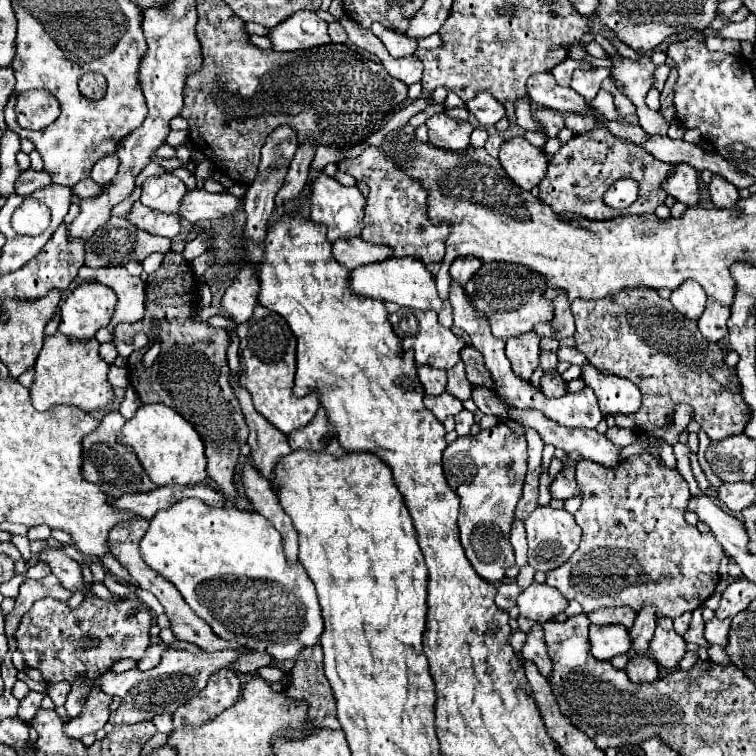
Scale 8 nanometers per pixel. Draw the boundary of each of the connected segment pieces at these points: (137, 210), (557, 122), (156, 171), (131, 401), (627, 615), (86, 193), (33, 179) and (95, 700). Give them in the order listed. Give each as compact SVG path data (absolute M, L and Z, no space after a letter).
M136 200L132 204L132 210L126 214L126 220L130 220L130 224L134 224L136 228L146 230L156 236L174 238L180 232L180 218L178 216L154 212L154 210L142 206L140 200Z
M536 110L536 120L542 122L546 134L550 138L556 138L558 132L564 128L564 116L558 114L558 112L552 112L552 110Z
M152 160L142 172L136 177L136 186L142 186L145 180L149 177L159 176L164 172L164 168L158 164L156 160Z
M128 386L128 388L126 388L126 396L124 396L122 404L120 404L120 414L122 414L124 418L132 418L140 404L142 404L142 402L140 402L136 390L134 390L132 386Z
M602 608L602 610L596 610L596 612L590 612L588 614L590 622L592 624L622 624L624 628L632 628L634 624L634 618L636 618L636 612L632 608Z
M86 178L86 180L80 180L76 186L74 186L74 194L82 196L82 198L90 198L90 196L98 196L98 192L102 192L104 186L100 184L94 184L94 180Z
M28 168L28 170L24 170L20 176L18 176L18 180L16 180L16 184L14 184L14 188L16 188L16 194L18 196L28 196L28 194L32 194L34 190L38 190L38 188L44 188L46 184L50 184L52 180L50 180L50 174L46 172L46 170L32 170L32 168Z
M92 690L86 698L86 702L82 704L82 712L68 720L64 724L64 732L70 736L70 738L84 738L86 734L94 734L96 730L104 728L104 724L108 722L108 716L110 716L110 710L108 710L108 704L112 702L110 696L106 696L102 690Z

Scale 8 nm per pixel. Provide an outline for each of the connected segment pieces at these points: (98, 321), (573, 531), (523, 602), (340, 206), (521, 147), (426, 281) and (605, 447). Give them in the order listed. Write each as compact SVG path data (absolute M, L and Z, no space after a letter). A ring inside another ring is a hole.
M84 282L76 286L60 308L58 332L78 340L92 338L98 328L110 322L116 302L114 292L104 284Z
M538 506L526 524L526 536L528 536L528 564L534 570L542 570L542 572L550 572L558 566L562 566L578 548L580 544L580 526L574 522L574 516L566 510L554 510L550 506Z
M534 582L526 590L522 590L518 596L520 614L540 624L564 612L566 606L568 606L568 600L556 588L550 588L548 584Z
M324 172L310 182L310 220L324 224L328 228L328 240L360 236L362 230L362 210L366 200L362 198L358 186L342 186L336 178L326 176Z
M520 136L502 144L498 160L506 174L522 190L532 190L546 176L548 160L544 152Z
M394 256L380 264L368 264L362 268L354 268L350 270L348 284L350 284L350 290L358 296L376 298L384 302L396 302L398 306L416 308L416 310L436 310L438 312L442 308L442 300L438 298L434 276L426 270L426 266L418 258L412 258L412 256L402 256L402 258Z
M494 392L494 396L506 406L508 416L510 416L514 422L518 422L518 424L524 426L524 428L534 428L534 430L540 434L540 438L544 440L544 444L552 444L554 448L562 448L564 452L574 452L574 450L576 450L576 452L582 454L582 458L592 460L592 462L596 462L596 464L602 464L602 466L606 466L606 468L614 468L614 466L620 462L620 460L618 460L620 450L618 450L610 440L606 440L604 434L598 434L596 430L586 430L586 428L566 428L566 426L562 426L562 424L554 424L554 420L550 420L548 416L542 416L542 412L538 412L536 408L520 410L520 408L514 408L514 406L506 404L506 402L502 400L502 396L498 396L496 392Z

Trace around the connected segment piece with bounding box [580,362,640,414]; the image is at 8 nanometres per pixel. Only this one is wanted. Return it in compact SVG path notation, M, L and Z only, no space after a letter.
M588 362L582 364L580 378L588 388L594 390L602 412L632 414L640 408L640 390L634 384L630 384L630 380L618 378L614 374L604 374Z

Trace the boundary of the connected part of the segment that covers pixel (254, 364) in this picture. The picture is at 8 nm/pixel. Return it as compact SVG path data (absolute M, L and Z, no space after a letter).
M258 304L252 318L238 326L236 332L240 338L240 364L242 364L240 384L244 384L244 388L250 392L256 412L262 414L274 428L278 428L284 434L304 428L317 413L320 402L318 394L314 391L302 398L296 398L292 394L296 374L296 338L290 332L286 320Z

